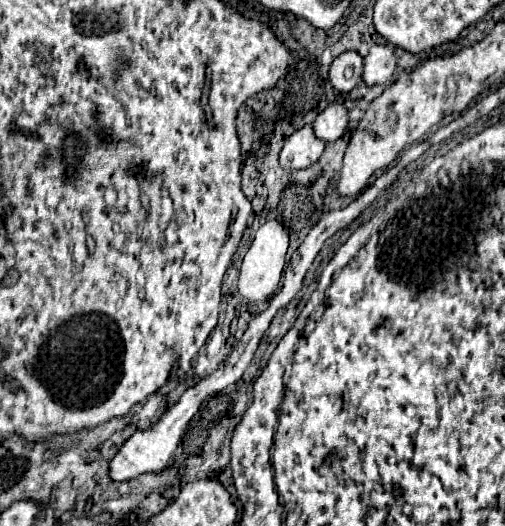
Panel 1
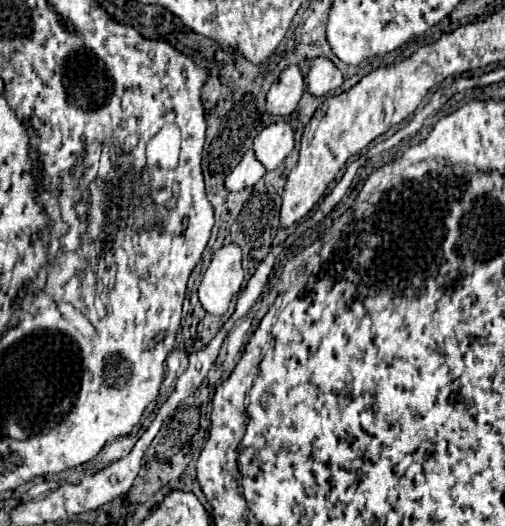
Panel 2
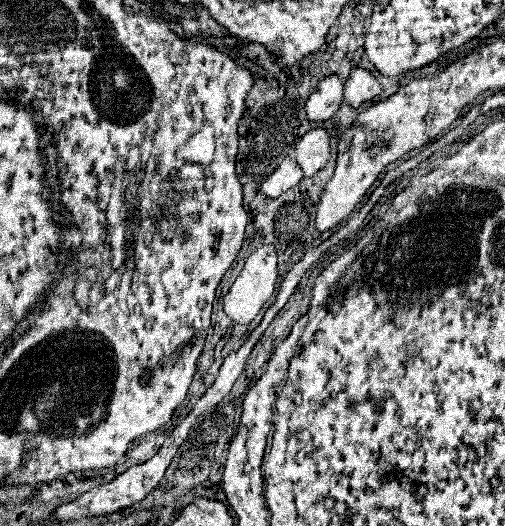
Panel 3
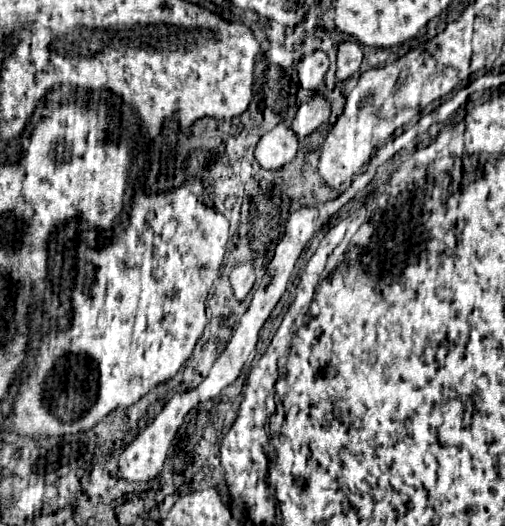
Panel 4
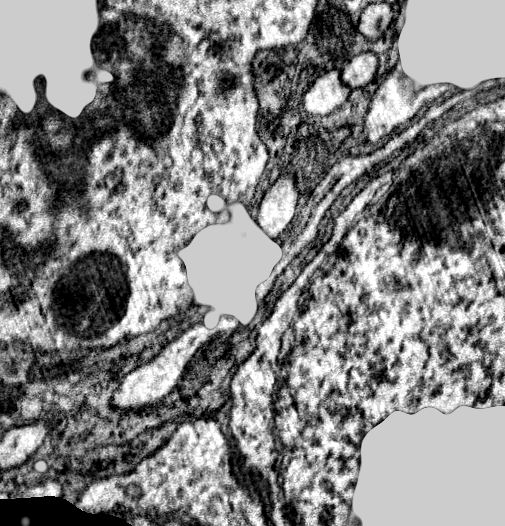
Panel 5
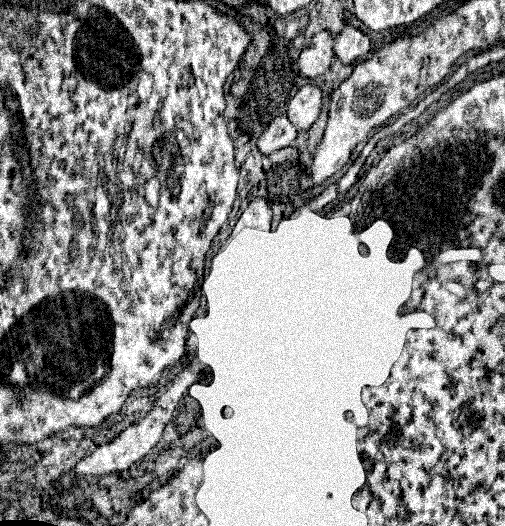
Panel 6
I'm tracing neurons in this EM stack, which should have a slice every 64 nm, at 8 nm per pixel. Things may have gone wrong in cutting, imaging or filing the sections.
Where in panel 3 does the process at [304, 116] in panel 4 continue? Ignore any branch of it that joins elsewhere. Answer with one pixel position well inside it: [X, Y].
[312, 154]

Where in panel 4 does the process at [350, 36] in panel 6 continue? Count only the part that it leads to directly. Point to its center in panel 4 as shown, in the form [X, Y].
[350, 56]

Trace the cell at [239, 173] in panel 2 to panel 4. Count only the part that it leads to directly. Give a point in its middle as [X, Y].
[275, 150]

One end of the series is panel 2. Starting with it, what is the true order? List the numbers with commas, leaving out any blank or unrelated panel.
2, 3, 6, 1, 5, 4

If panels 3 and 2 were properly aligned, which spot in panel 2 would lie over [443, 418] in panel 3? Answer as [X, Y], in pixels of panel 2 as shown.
[418, 399]

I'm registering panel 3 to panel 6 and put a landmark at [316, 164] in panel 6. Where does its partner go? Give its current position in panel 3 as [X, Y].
[328, 199]

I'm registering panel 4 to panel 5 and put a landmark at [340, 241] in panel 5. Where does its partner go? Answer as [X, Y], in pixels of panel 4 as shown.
[307, 301]

